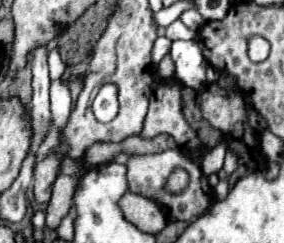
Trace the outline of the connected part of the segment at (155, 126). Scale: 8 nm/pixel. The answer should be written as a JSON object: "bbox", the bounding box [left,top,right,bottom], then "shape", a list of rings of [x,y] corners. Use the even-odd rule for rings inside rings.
{"bbox":[141,84,199,152],"shape":[[[161,84],[155,88],[149,100],[149,112],[141,130],[143,138],[155,138],[159,134],[169,134],[175,142],[193,152],[199,148],[199,138],[193,128],[183,118],[183,100],[179,84]]]}

